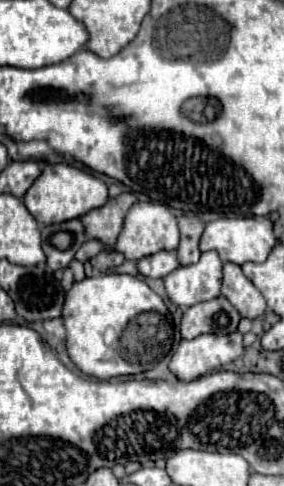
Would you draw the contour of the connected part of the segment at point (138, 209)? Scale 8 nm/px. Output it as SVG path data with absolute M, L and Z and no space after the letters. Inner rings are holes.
M138 201L126 213L124 227L114 249L124 253L128 261L138 261L162 249L176 249L176 247L178 247L178 223L176 217L170 213L170 209L158 201Z

